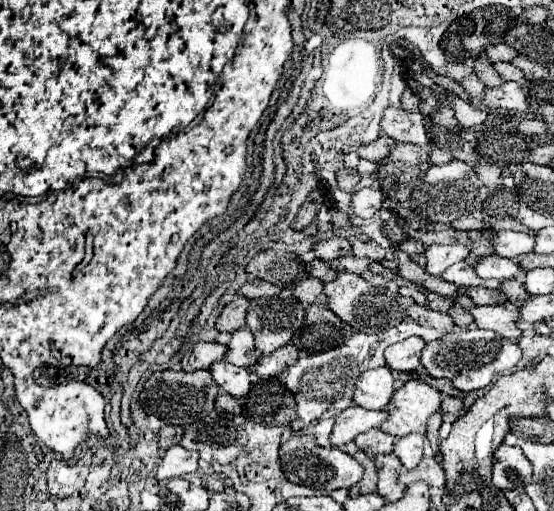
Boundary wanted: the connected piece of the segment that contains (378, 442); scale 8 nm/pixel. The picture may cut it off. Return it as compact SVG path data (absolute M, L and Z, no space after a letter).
M374 428L374 430L368 430L366 434L360 434L356 440L354 440L366 454L370 454L372 458L378 456L378 454L390 454L394 452L394 442L396 438L382 432L380 428Z

